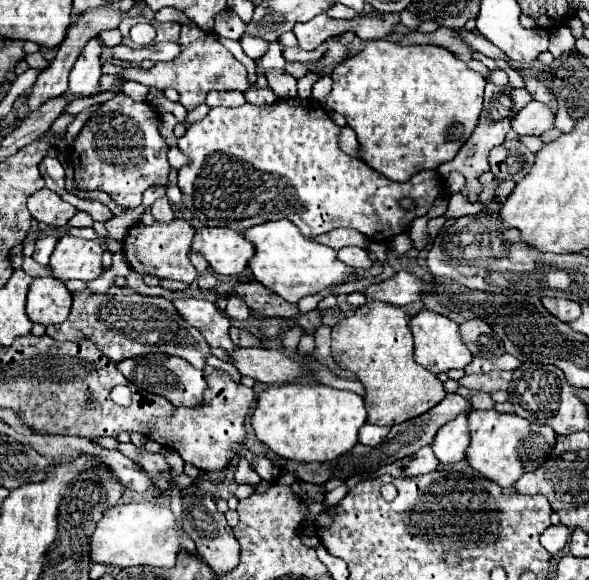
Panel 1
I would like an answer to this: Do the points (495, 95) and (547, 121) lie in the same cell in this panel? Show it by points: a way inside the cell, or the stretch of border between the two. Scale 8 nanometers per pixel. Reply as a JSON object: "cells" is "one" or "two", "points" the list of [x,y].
{"cells":"two","points":[[512,133],[512,119],[514,119],[514,117],[516,117],[516,115],[518,115],[518,113],[528,103],[530,103],[530,101],[533,100]]}

